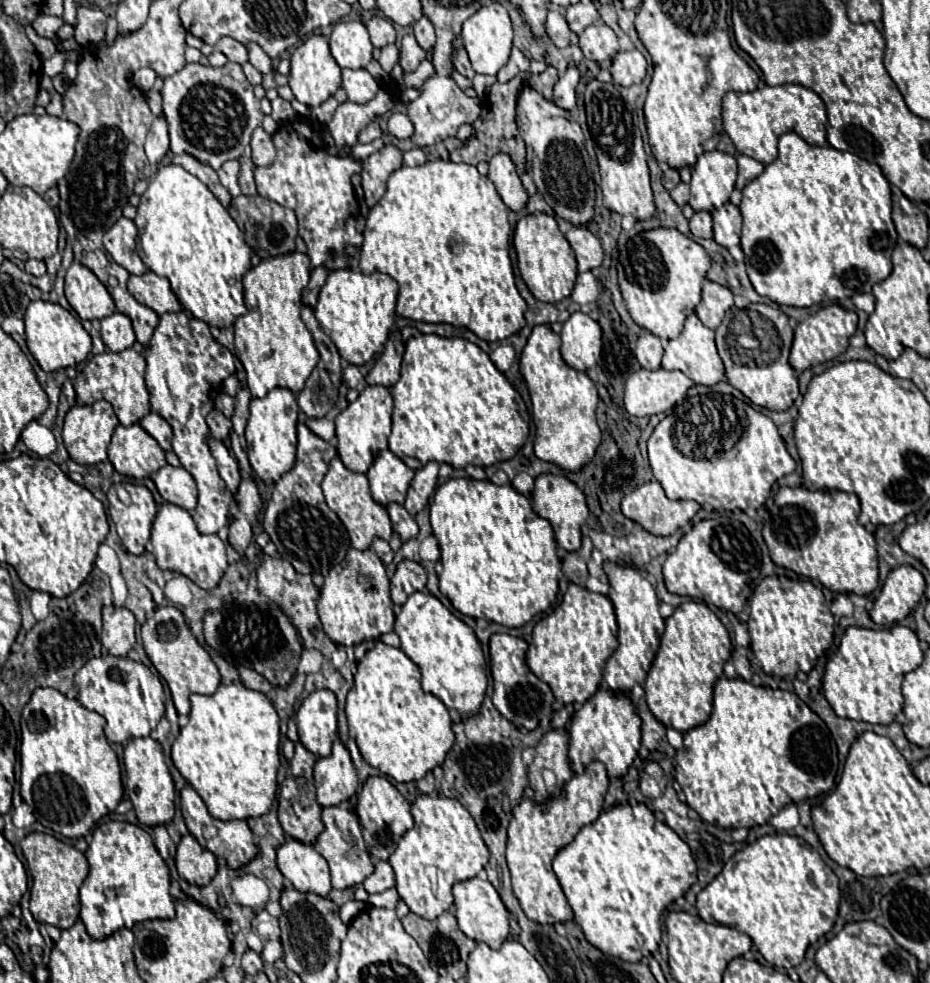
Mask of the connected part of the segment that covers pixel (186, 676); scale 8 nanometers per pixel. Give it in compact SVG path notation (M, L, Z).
M172 605L158 607L152 617L148 617L142 625L142 641L144 649L152 661L152 665L158 669L158 673L166 679L176 711L180 715L190 713L190 693L204 693L212 695L220 683L218 667L214 665L208 651L196 641L192 631L186 625L184 613Z

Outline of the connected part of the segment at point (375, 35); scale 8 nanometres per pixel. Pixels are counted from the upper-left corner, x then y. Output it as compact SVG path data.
M378 15L370 17L366 21L366 27L368 27L368 33L370 33L374 47L384 47L384 45L396 41L396 31L394 31L392 23L386 21L384 17L378 17Z

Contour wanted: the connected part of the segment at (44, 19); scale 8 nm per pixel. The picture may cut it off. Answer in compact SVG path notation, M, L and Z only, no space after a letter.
M38 15L38 19L32 23L32 27L40 37L48 37L50 39L62 27L62 19L60 17L52 17L52 15Z

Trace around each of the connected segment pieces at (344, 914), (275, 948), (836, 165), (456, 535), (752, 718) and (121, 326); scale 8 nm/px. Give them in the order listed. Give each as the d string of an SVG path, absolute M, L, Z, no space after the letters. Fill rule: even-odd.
M350 899L348 903L344 903L344 905L340 907L340 917L342 917L342 921L344 921L344 923L350 923L350 921L358 915L358 911L362 911L362 907L364 907L364 903L362 903L362 901L356 901L356 899Z
M266 941L260 955L262 955L262 959L266 963L274 963L276 959L280 959L282 957L282 945L280 945L280 941Z
M788 131L778 139L778 157L764 167L764 171L752 179L744 189L742 189L742 201L740 201L740 211L744 217L744 227L742 227L742 237L740 237L740 247L744 251L744 261L746 261L746 273L756 289L758 295L768 297L776 301L778 305L794 305L794 307L812 307L812 305L822 305L822 297L830 301L838 301L842 297L852 297L854 293L870 293L874 283L880 283L886 279L892 271L890 255L896 247L898 235L894 229L894 223L890 219L892 213L892 197L890 197L890 183L884 177L882 169L876 163L868 163L866 159L860 159L854 153L848 151L838 151L834 147L818 147L806 143L798 133Z
M448 479L446 483L442 483L434 495L434 501L430 505L430 523L432 523L432 531L440 543L440 551L442 551L442 557L440 557L440 563L442 563L442 573L440 573L440 591L450 599L450 603L462 613L462 615L470 615L474 619L488 619L488 621L494 621L494 623L500 623L500 625L506 625L506 627L522 627L524 623L528 623L532 617L540 615L540 613L546 613L554 601L556 601L556 595L558 595L558 579L562 575L562 563L556 555L556 539L554 539L554 531L552 531L552 525L542 519L540 515L536 515L532 511L532 505L528 501L526 495L518 493L512 485L494 485L492 481L476 481L476 479Z
M718 679L714 685L714 709L712 715L706 723L690 729L684 733L684 747L678 753L676 761L676 781L682 787L682 793L686 797L686 803L704 819L704 821L726 829L736 829L736 827L754 827L754 825L764 825L772 815L776 815L780 809L790 803L800 803L808 797L814 797L818 793L830 791L836 783L836 771L838 771L838 751L836 743L826 727L826 723L792 691L782 691L782 689L770 689L770 687L756 687L744 679Z
M114 311L100 321L100 333L110 351L124 351L126 347L132 347L136 343L132 321L120 311Z

